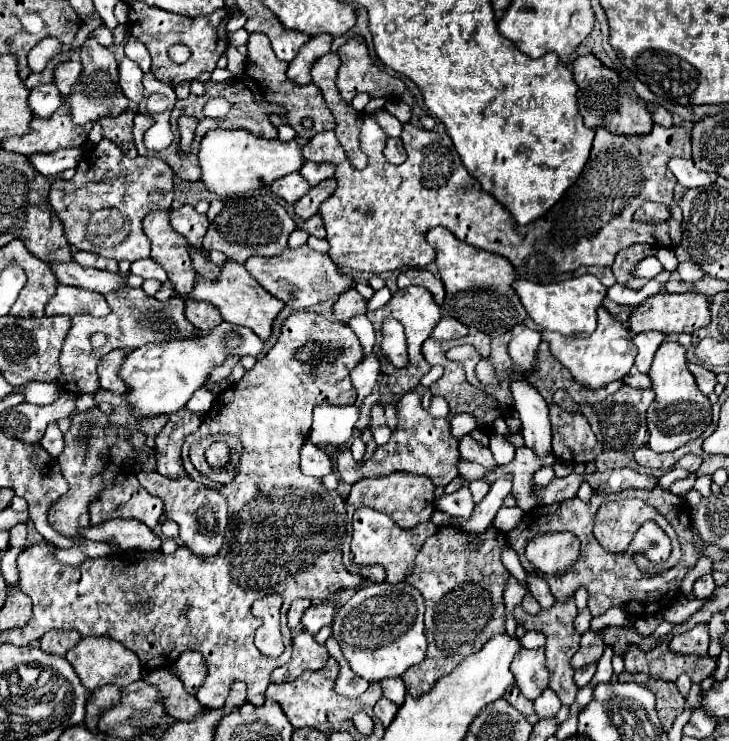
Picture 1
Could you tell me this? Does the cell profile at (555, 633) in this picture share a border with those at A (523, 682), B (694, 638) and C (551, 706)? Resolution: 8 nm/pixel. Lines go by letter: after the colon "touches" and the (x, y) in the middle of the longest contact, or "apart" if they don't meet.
A: touches (546, 667)
B: apart
C: touches (557, 695)

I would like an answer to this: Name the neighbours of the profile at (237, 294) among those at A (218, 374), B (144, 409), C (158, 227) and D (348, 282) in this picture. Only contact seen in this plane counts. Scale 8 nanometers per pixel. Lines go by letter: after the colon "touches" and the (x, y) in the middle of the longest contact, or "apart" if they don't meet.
A: apart
B: touches (245, 327)
C: touches (192, 285)
D: touches (263, 287)

